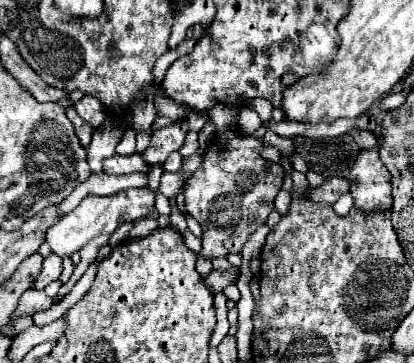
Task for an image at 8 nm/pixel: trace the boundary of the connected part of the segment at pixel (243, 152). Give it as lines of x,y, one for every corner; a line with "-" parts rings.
223,103
213,105
209,117
215,123
215,137
209,141
201,167
189,177
185,187
185,209
203,227
201,257
217,259
229,253
239,253
249,235
267,221
273,209
273,199
283,185
285,171
279,163
261,157
263,139
243,135
235,127
239,107

